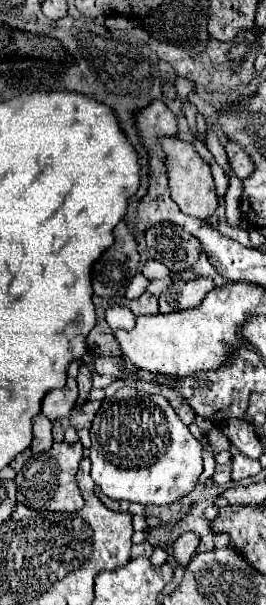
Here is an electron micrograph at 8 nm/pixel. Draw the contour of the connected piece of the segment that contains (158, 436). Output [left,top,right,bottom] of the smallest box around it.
[90,386,202,506]

